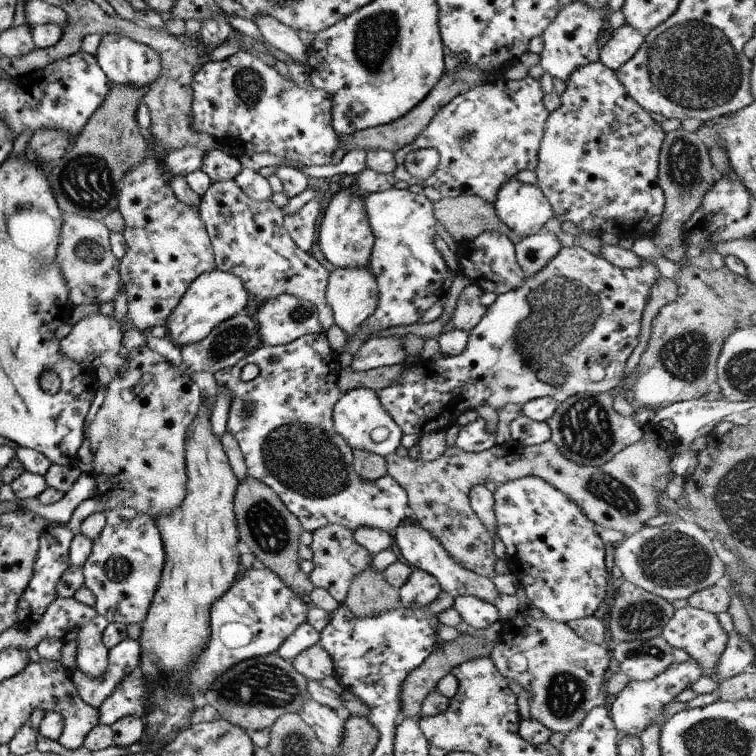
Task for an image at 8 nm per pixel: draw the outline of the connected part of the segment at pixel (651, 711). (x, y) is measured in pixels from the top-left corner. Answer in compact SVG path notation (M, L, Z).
M694 656L686 662L678 664L673 662L659 676L648 681L630 680L618 694L613 698L610 704L610 717L612 723L616 726L620 736L639 736L644 728L656 722L664 722L664 706L676 700L676 696L685 689L691 688L704 675L704 670L700 664L694 660Z

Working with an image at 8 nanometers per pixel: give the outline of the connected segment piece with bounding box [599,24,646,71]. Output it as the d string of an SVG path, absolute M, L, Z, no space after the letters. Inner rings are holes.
M623 25L612 31L612 38L599 49L599 61L616 71L636 54L640 44L645 42L646 33Z

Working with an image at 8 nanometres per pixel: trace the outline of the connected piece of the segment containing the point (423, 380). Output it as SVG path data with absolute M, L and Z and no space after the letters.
M580 246L562 247L540 272L528 276L520 288L498 295L496 302L486 307L482 320L468 334L464 352L408 364L394 384L378 390L376 396L383 410L390 414L403 434L422 437L440 430L447 431L461 414L474 411L482 404L488 404L498 412L506 404L524 406L541 397L551 397L560 404L587 391L615 393L626 377L627 361L638 346L650 288L662 277L652 262L640 262L638 268L625 270Z

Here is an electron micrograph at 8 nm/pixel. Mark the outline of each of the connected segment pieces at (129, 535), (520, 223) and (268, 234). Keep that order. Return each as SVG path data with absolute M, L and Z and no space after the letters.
M134 508L103 511L106 525L93 542L93 550L81 569L84 587L96 596L94 608L109 623L144 622L162 577L166 554L155 520Z
M516 177L500 188L493 203L496 215L519 237L537 234L555 215L536 185L522 184Z
M235 180L214 182L206 195L201 198L198 207L200 218L208 232L215 256L216 269L230 272L244 282L244 288L250 296L257 296L261 302L274 300L276 296L290 294L312 302L318 310L318 320L325 332L335 323L332 308L326 302L326 286L328 283L328 270L314 258L314 256L300 250L289 236L283 226L285 214L271 200L254 201L249 198Z

